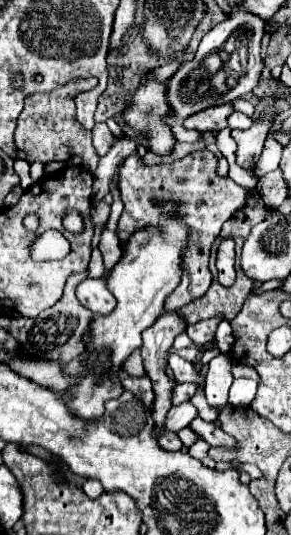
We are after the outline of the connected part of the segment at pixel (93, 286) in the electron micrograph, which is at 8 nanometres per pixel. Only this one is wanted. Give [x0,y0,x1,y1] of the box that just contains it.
[76,279,116,315]

